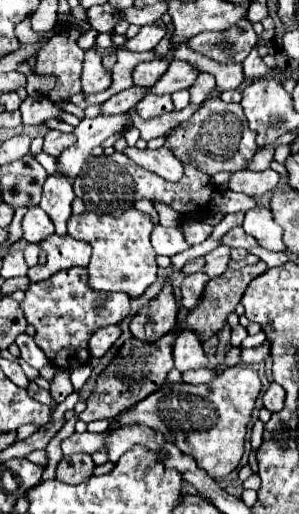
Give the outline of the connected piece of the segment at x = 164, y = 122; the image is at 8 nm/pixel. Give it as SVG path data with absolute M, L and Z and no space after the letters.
M189 105L189 107L181 109L181 111L175 109L175 111L169 111L169 113L165 113L165 115L153 117L153 119L149 119L149 121L143 121L136 112L136 109L131 109L129 115L131 115L131 121L133 121L133 127L137 127L137 129L141 131L141 139L149 141L149 139L155 139L155 137L165 135L165 133L171 131L173 127L181 125L183 121L187 121L189 115L195 113L195 109L197 109L197 107L191 107L191 105Z

